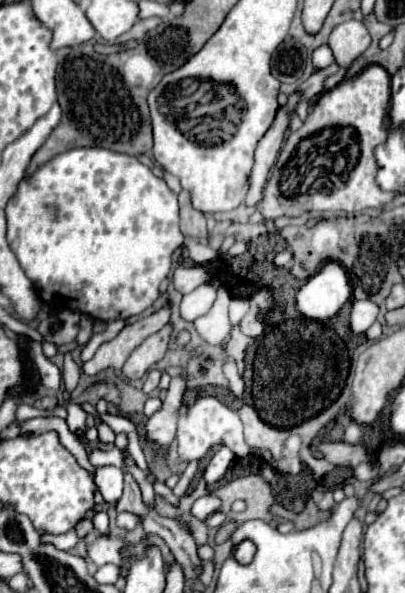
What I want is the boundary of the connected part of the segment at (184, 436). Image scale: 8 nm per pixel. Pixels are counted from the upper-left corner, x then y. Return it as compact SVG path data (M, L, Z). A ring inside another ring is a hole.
M207 396L199 398L193 406L183 406L177 426L177 438L179 438L179 462L189 462L203 458L213 444L222 444L237 453L238 458L245 457L251 453L251 448L246 444L243 436L243 425L237 416L237 412L229 410L225 404L221 404L217 398Z

